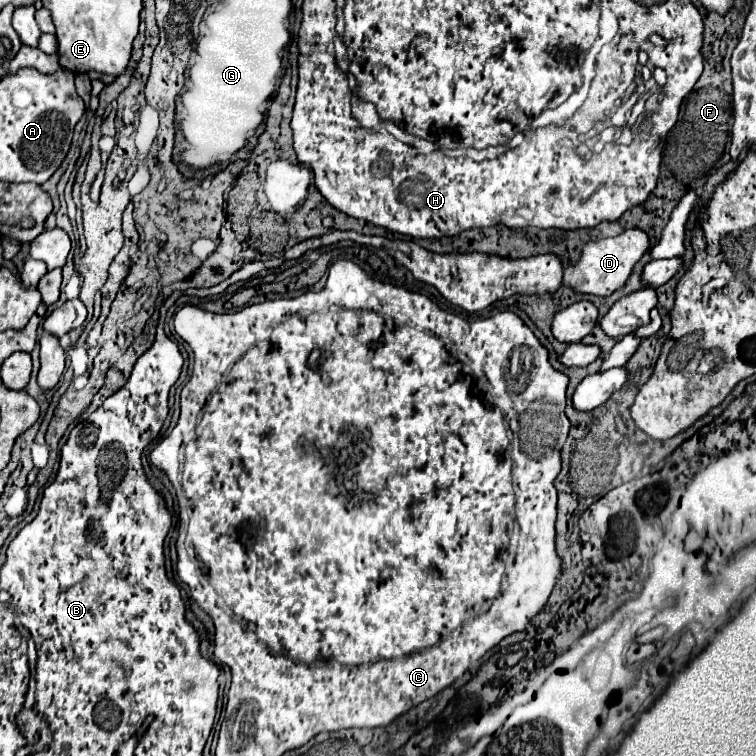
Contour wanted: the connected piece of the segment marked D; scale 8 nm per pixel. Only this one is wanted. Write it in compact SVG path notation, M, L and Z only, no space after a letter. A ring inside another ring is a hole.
M628 228L616 238L592 240L582 248L582 256L580 256L578 264L564 270L564 284L572 286L574 290L584 292L584 294L610 296L612 292L624 288L624 284L628 282L634 266L648 252L648 248L650 248L650 238L640 228Z

